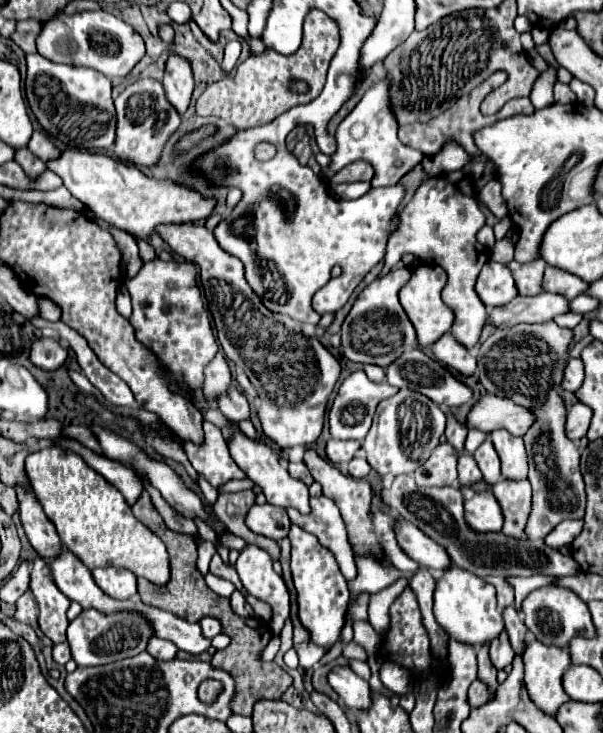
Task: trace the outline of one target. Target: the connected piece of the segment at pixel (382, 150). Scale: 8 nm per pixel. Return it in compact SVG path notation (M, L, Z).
M389 77L375 83L363 95L363 99L357 103L357 107L339 123L337 133L335 133L337 151L331 157L331 163L327 167L321 167L321 175L325 181L331 181L333 175L339 173L347 163L363 159L363 161L369 161L375 169L371 187L389 187L389 185L397 185L405 173L409 173L417 163L421 163L423 155L411 147L405 147L397 139L397 119L391 109L389 87L391 87Z

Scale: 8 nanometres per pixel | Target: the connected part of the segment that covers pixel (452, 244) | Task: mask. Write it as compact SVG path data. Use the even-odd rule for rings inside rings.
M441 175L425 181L417 189L413 201L405 205L405 209L401 211L399 229L391 235L391 241L387 245L384 267L378 277L387 275L393 265L397 265L407 253L415 255L423 263L441 265L449 275L449 281L443 289L443 301L455 313L451 335L465 349L473 349L489 317L483 301L475 291L477 275L489 259L489 251L485 251L485 247L481 247L481 243L475 239L477 231L485 225L485 215L479 209L477 195L461 195L457 185L447 183L447 179L447 175Z

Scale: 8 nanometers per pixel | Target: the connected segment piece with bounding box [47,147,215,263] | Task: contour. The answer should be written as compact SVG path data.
M65 147L57 159L47 161L47 169L57 173L63 179L63 185L69 189L73 197L77 197L85 207L89 207L97 217L105 219L107 223L115 225L117 229L129 231L139 239L139 253L143 263L153 261L153 247L147 243L147 237L155 231L155 225L159 223L193 223L197 219L207 219L215 207L213 199L203 199L197 191L185 189L183 185L175 185L171 181L159 181L153 177L143 175L135 165L125 165L119 159L113 159L103 153L91 153L87 149L77 147Z

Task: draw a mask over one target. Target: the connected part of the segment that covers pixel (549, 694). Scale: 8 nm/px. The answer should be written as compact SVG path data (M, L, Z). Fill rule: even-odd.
M535 639L527 645L523 663L525 663L525 685L529 689L529 697L541 711L555 715L555 709L559 709L563 701L569 701L561 685L561 677L565 669L571 665L567 649L555 645L543 645L541 641Z

